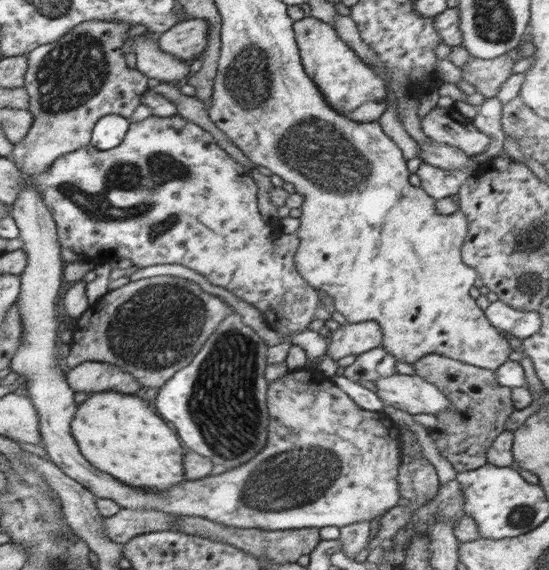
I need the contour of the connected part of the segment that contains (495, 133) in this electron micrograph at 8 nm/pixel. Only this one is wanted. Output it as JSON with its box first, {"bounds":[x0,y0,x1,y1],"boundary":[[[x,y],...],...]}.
{"bounds":[471,98,503,158],"boundary":[[[485,98],[484,102],[475,107],[476,117],[471,123],[484,134],[487,134],[491,141],[483,150],[488,158],[495,157],[502,149],[503,134],[498,128],[498,122],[501,117],[501,103],[496,98]]]}

